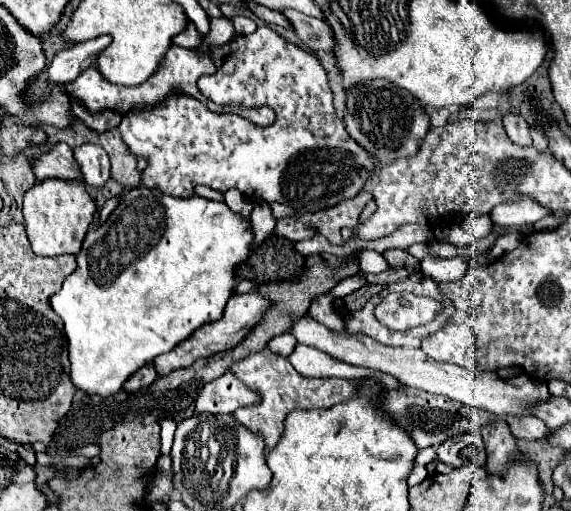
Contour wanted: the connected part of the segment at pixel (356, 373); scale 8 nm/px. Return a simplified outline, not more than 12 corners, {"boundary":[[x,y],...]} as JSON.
{"boundary":[[297,344],[287,360],[303,376],[373,380],[401,386],[389,374],[345,364]]}

